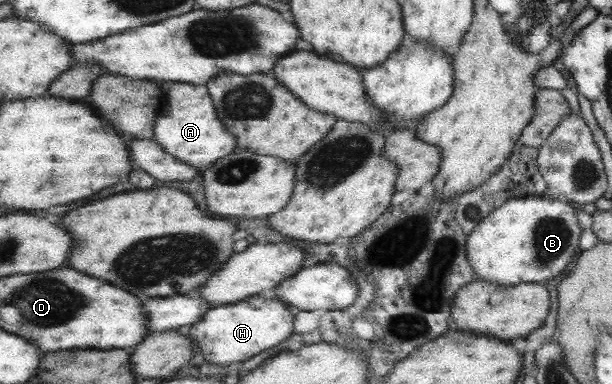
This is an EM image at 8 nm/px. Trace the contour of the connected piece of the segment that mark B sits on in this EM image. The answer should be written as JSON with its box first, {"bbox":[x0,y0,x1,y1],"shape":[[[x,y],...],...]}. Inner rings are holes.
{"bbox":[467,194,577,287],"shape":[[[531,194],[521,199],[509,199],[497,211],[482,219],[479,227],[467,239],[467,260],[479,280],[502,287],[519,283],[546,284],[558,276],[577,253],[577,227],[573,209],[557,197]]]}

